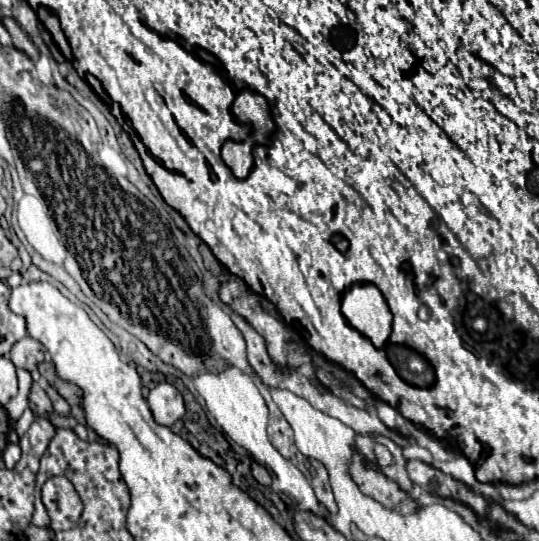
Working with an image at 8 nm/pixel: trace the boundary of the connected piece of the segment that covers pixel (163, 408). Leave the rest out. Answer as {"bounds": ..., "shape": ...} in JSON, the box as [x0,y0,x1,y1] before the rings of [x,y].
{"bounds":[148,382,186,426],"shape":[[[166,382],[150,390],[148,404],[156,422],[162,426],[172,426],[176,420],[180,420],[186,414],[182,394],[172,384],[166,384]]]}

